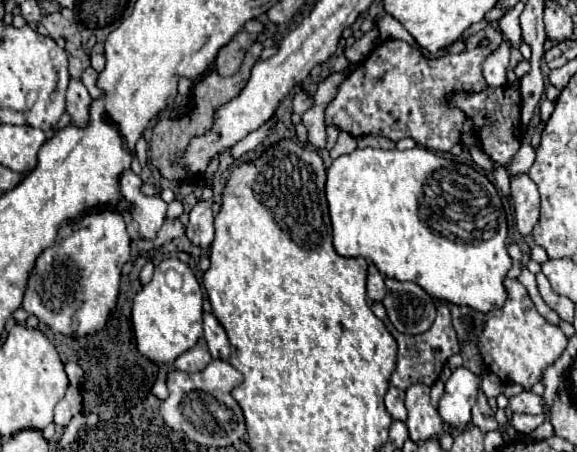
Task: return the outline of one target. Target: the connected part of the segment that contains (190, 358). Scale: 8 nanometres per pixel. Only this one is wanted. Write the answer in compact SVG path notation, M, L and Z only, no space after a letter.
M199 339L193 349L189 349L187 353L183 353L175 359L175 367L185 373L197 373L197 371L205 369L205 365L209 365L209 361L211 361L211 353L207 349L207 343L205 343L205 339Z

